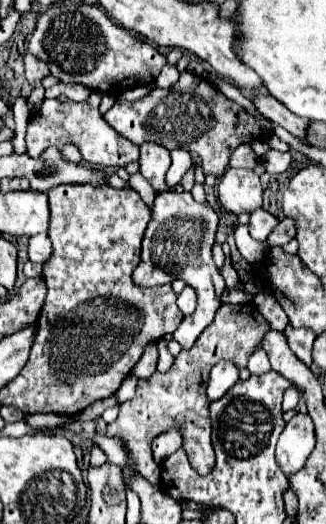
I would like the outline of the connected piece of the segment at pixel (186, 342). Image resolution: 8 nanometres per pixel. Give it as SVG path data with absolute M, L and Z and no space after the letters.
M164 191L158 193L152 205L152 219L146 227L142 241L142 261L132 273L132 281L140 287L152 287L152 283L172 283L176 279L186 281L196 295L198 305L194 315L184 317L178 329L172 333L182 349L190 349L198 335L212 323L220 299L212 287L212 273L216 273L212 261L212 245L218 229L218 213L208 203L196 203L188 191Z

